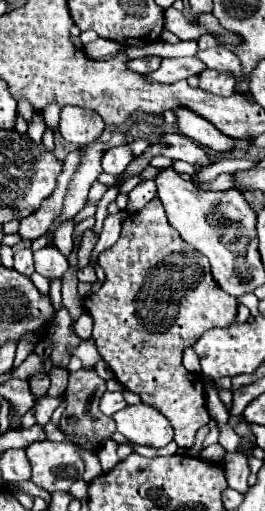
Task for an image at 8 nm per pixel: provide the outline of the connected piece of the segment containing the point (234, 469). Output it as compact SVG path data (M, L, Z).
M226 453L222 459L222 467L226 467L228 487L246 493L248 491L248 455L246 453Z

